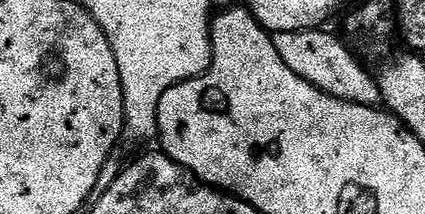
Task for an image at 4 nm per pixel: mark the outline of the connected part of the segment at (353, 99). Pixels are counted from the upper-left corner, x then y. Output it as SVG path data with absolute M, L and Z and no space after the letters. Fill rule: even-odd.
M328 29L314 31L277 31L274 38L278 57L286 64L286 69L298 73L302 81L310 81L322 93L330 93L330 97L338 97L338 101L350 101L354 105L380 107L384 98L375 74L371 75L354 56L348 52L348 47L336 35L331 35Z

